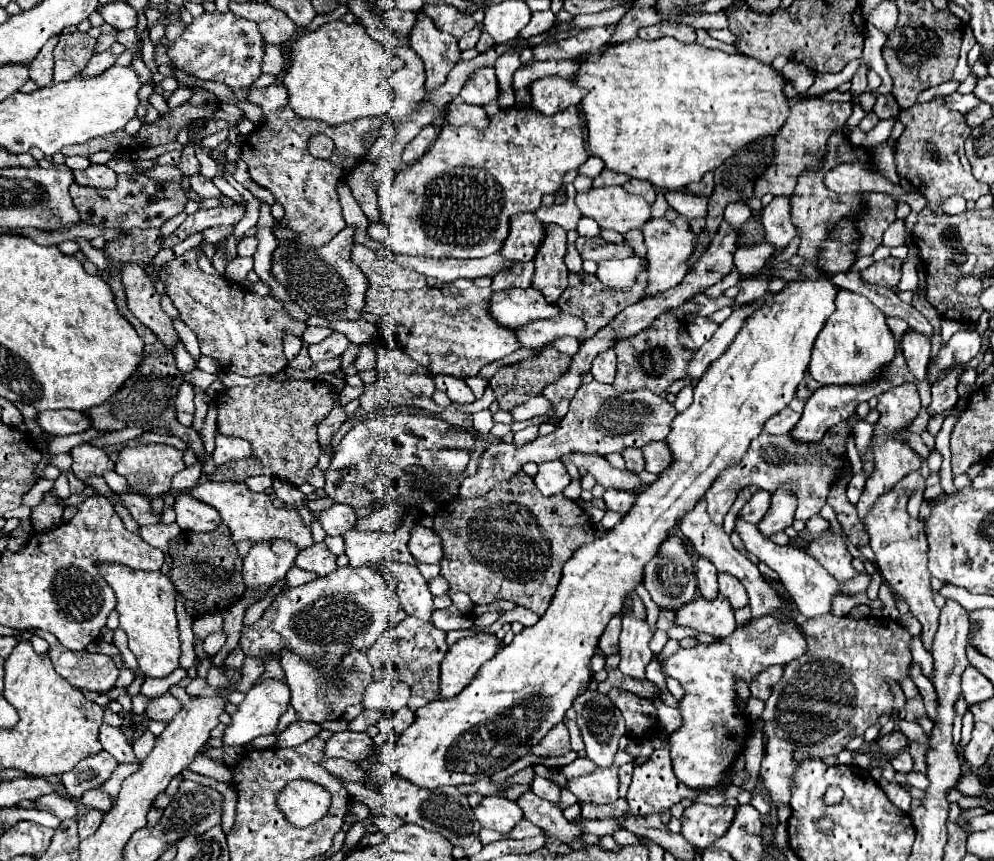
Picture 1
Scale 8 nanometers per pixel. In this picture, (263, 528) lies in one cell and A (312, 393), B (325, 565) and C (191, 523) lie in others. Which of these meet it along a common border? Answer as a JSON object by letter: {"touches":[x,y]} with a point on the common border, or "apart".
{"A":{"touches":[224,481]},"B":{"touches":[306,548]},"C":{"touches":[208,505]}}

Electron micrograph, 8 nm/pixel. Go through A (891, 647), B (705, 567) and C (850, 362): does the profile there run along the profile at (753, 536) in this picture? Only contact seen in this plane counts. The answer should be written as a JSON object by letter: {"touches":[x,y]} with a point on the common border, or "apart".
{"A":{"touches":[818,615]},"B":"apart","C":"apart"}

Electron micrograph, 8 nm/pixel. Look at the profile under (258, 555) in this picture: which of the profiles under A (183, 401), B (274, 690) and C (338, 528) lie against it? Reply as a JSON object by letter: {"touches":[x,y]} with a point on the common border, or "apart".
{"A":"apart","B":"apart","C":"apart"}

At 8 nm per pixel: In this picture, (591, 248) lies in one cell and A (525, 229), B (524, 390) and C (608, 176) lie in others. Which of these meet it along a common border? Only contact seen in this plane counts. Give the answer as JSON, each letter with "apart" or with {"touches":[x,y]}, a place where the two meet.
{"A":"apart","B":"apart","C":"apart"}

